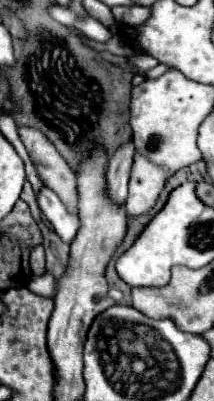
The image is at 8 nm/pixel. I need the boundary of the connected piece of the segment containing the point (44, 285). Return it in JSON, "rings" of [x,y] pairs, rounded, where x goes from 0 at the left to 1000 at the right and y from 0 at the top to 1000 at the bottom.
{"rings":[[[206,681],[196,691],[159,691],[159,696],[131,706],[131,721],[243,746],[243,741],[262,736],[262,696],[252,696],[243,681]]]}

